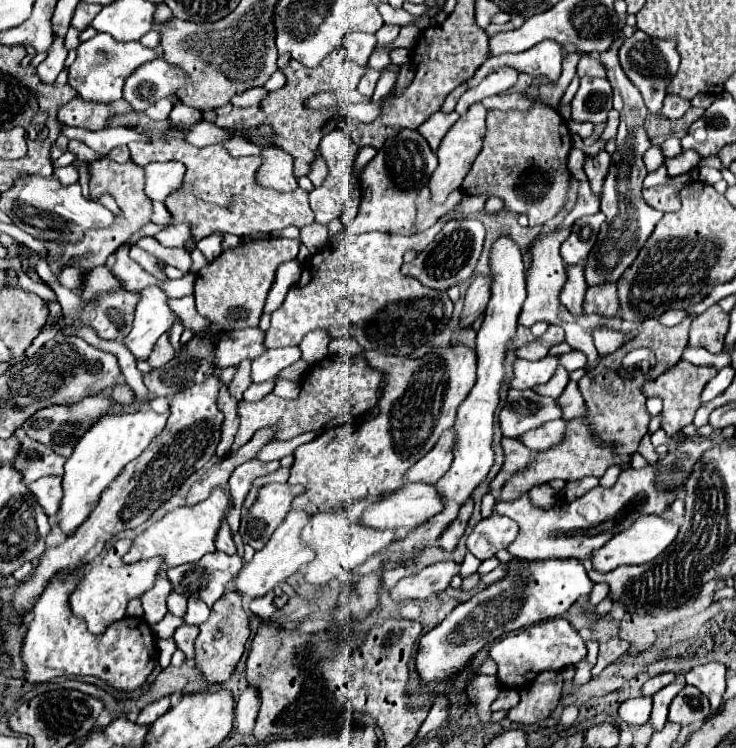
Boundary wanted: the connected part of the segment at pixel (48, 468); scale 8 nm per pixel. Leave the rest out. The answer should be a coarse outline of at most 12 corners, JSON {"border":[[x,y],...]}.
{"border":[[26,437],[14,467],[22,471],[26,485],[46,475],[64,473],[64,457],[50,447]]}

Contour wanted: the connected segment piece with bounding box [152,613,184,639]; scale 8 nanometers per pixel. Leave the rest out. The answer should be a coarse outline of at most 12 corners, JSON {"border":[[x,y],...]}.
{"border":[[164,615],[160,623],[152,629],[158,639],[166,639],[174,635],[174,629],[184,621]]}

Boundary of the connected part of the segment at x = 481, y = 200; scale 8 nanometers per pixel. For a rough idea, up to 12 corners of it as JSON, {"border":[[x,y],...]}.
{"border":[[470,197],[460,207],[462,217],[484,209],[488,197]]}

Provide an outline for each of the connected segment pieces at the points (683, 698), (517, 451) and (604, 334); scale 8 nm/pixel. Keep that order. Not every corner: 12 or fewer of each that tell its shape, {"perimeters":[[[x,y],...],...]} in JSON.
{"perimeters":[[[692,685],[670,703],[668,721],[698,729],[710,703]],[[502,439],[504,465],[492,479],[490,491],[530,465],[536,451],[518,439]],[[594,331],[594,343],[600,355],[614,353],[624,345],[620,331]]]}

